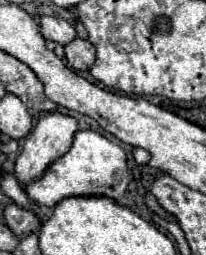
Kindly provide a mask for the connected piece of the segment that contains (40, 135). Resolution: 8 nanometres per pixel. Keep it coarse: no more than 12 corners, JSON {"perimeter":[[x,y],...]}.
{"perimeter":[[44,114],[16,158],[26,186],[68,152],[78,124]]}

